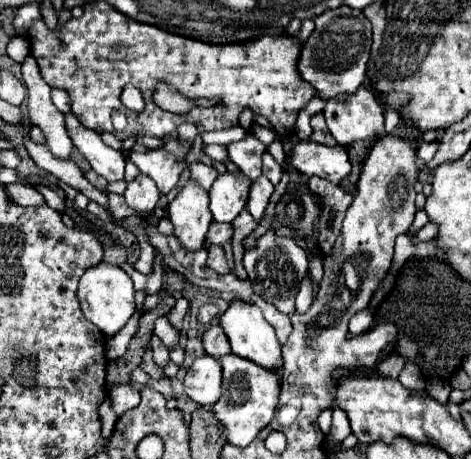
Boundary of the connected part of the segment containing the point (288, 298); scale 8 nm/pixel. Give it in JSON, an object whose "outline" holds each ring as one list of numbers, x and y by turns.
{"outline":[[272,231,258,239,258,247,244,253,244,267,248,271,250,283,254,285,256,293,266,301,272,303,280,313,292,315,294,313,294,299,296,287,300,287,300,279,308,275,308,259,304,249,290,237,278,237]]}

